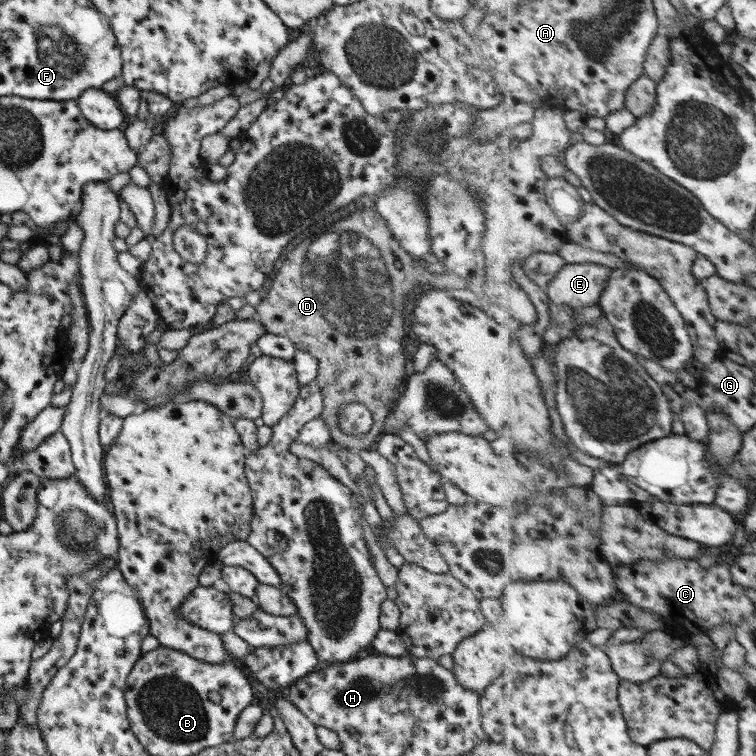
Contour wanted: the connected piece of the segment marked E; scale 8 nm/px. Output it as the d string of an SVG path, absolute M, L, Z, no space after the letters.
M594 262L568 264L549 283L547 288L548 296L555 305L567 304L576 312L581 308L587 308L587 306L599 306L604 288L610 279L611 271L612 269L607 265L595 264Z

